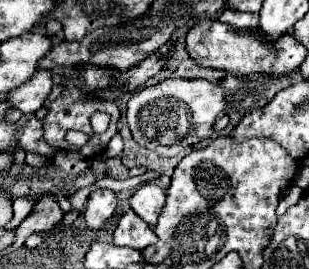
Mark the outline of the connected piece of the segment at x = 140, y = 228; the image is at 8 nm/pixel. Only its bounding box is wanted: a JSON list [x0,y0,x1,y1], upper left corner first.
[114,211,156,251]

